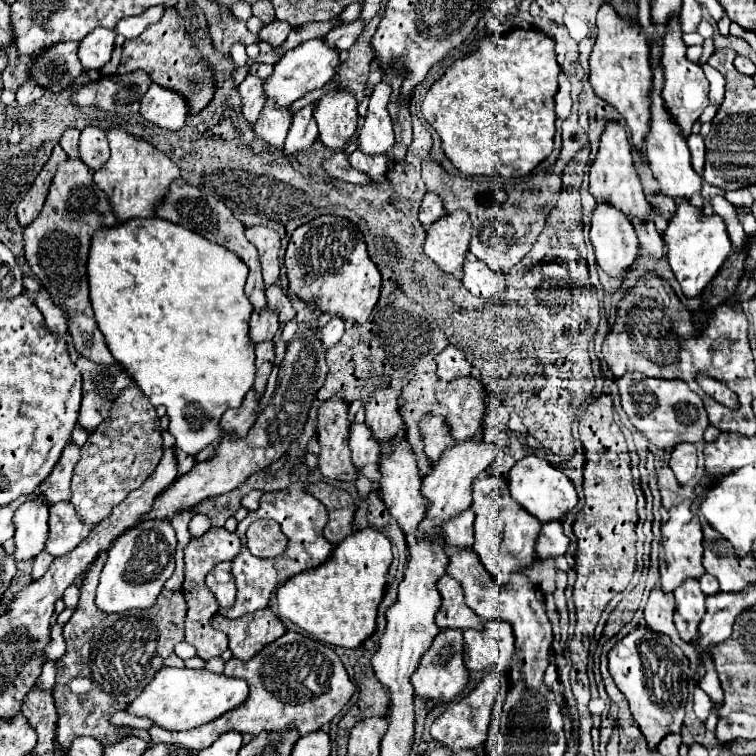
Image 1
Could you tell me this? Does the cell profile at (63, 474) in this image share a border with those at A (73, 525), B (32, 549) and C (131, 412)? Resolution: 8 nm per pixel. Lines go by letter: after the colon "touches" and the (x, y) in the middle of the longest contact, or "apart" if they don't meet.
A: touches (60, 502)
B: touches (45, 496)
C: touches (72, 474)

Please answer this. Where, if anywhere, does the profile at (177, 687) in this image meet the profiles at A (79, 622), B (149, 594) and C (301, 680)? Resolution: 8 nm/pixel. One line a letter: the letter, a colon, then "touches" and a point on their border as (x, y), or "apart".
A: touches (144, 687)
B: apart
C: touches (216, 717)

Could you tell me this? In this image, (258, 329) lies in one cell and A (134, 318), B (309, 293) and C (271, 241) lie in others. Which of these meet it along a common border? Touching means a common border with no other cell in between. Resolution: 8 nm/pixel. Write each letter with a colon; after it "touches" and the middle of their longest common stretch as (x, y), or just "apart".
A: touches (248, 330)
B: apart
C: apart

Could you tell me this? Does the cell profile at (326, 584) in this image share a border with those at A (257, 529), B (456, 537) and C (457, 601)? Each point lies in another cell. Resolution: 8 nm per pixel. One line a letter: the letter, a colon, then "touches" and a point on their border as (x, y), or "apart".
A: apart
B: apart
C: apart

